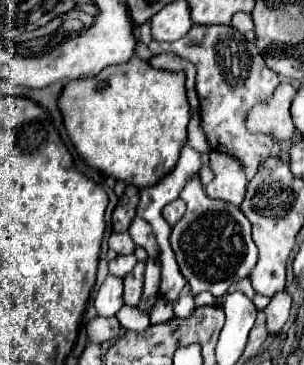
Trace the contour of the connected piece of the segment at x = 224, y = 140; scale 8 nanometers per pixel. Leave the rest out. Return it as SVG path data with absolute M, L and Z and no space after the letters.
M192 26L192 30L182 40L150 42L148 48L154 56L174 52L176 56L186 58L196 66L200 120L208 146L242 162L242 170L250 182L262 166L262 160L272 156L274 140L268 136L250 134L246 128L246 116L254 104L266 104L266 100L270 100L274 94L274 88L280 84L278 74L266 68L256 44L248 42L246 36L234 26Z

